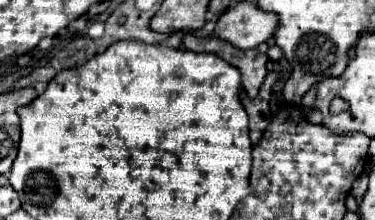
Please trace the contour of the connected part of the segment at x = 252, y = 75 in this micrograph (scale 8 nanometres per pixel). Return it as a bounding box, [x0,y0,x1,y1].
[181,33,269,99]

